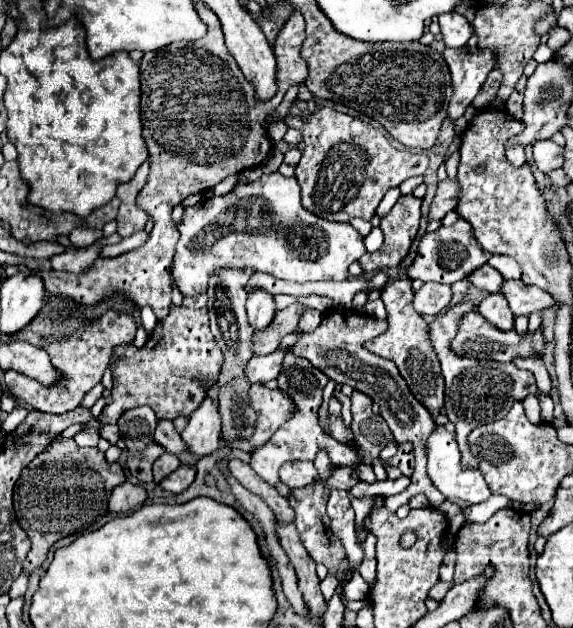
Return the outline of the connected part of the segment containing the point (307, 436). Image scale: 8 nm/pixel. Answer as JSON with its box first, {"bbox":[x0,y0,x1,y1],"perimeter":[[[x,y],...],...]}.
{"bbox":[249,354,361,486],"perimeter":[[[287,354],[283,364],[281,364],[281,372],[277,376],[277,382],[279,382],[279,390],[287,398],[291,398],[295,408],[293,408],[291,418],[285,424],[279,426],[279,430],[271,436],[271,440],[251,452],[251,460],[249,460],[251,468],[265,482],[275,486],[277,480],[279,480],[277,472],[279,472],[281,464],[291,462],[291,460],[315,460],[315,454],[321,448],[329,448],[329,458],[333,460],[335,466],[357,466],[361,462],[357,450],[349,448],[347,444],[343,446],[337,440],[331,440],[331,444],[329,444],[327,436],[323,434],[321,426],[317,424],[317,410],[321,406],[321,394],[323,394],[323,388],[327,384],[327,376],[319,368],[313,368],[313,364],[309,364],[307,360],[301,360],[301,358],[293,356],[293,354]]]}

